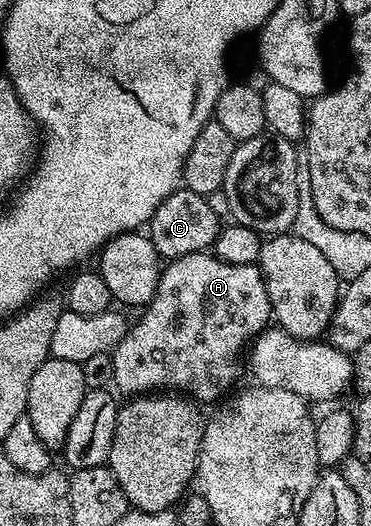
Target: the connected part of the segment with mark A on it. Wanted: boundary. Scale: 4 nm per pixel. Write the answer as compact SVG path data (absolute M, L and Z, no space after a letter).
M204 251L201 253L190 253L184 257L176 257L168 260L162 266L159 274L159 286L155 292L155 298L149 302L142 310L143 313L139 317L139 322L132 324L128 328L127 333L115 346L110 354L111 369L115 372L115 385L121 392L126 395L151 395L156 391L174 391L179 395L186 395L188 398L194 399L196 402L203 401L218 402L231 388L231 376L234 375L235 369L231 366L231 361L235 361L250 346L251 342L272 324L273 314L271 311L271 300L269 299L269 291L265 287L265 279L263 272L259 270L258 264L238 265L237 263L229 263L215 256L214 252Z

